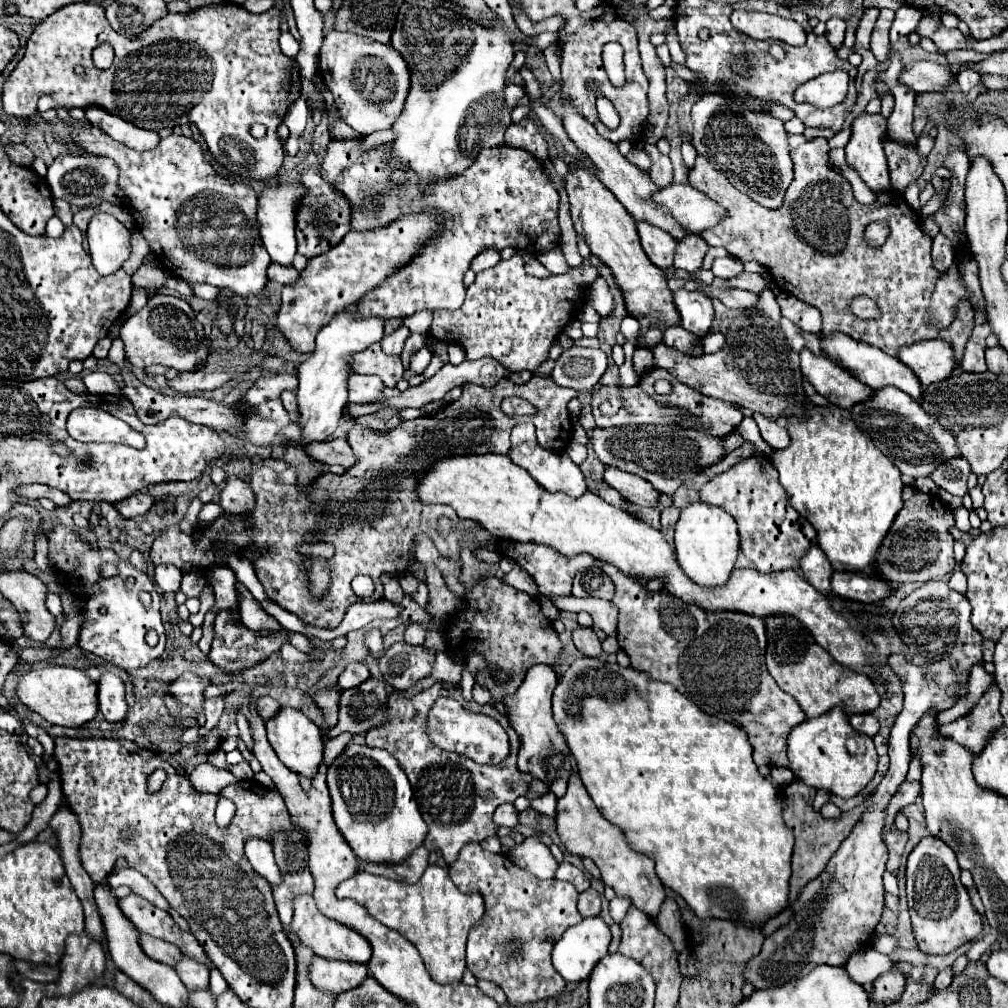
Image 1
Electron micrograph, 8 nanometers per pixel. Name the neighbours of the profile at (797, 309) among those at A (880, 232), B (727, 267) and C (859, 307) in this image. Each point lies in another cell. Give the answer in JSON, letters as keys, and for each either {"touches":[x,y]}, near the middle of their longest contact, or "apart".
{"A":"apart","B":"apart","C":"apart"}

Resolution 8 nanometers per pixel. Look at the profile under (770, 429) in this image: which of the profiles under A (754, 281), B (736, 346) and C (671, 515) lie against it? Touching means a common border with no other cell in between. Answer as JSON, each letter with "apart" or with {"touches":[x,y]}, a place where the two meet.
{"A":"apart","B":{"touches":[768,418]},"C":"apart"}

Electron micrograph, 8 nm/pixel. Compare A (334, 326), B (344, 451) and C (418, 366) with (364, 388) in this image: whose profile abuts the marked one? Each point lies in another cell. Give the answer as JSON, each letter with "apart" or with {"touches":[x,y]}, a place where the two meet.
{"A":{"touches":[347,387]},"B":"apart","C":"apart"}

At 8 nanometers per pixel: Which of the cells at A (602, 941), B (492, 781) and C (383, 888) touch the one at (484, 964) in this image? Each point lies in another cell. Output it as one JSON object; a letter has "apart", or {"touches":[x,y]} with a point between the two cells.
{"A":{"touches":[552,950]},"B":{"touches":[461,849]},"C":{"touches":[482,914]}}

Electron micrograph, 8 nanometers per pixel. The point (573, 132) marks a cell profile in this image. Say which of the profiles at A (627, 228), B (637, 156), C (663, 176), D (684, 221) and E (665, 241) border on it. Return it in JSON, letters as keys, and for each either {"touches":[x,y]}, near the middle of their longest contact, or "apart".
{"A":{"touches":[614,195]},"B":{"touches":[636,166]},"C":{"touches":[651,180]},"D":{"touches":[667,212]},"E":{"touches":[658,227]}}

